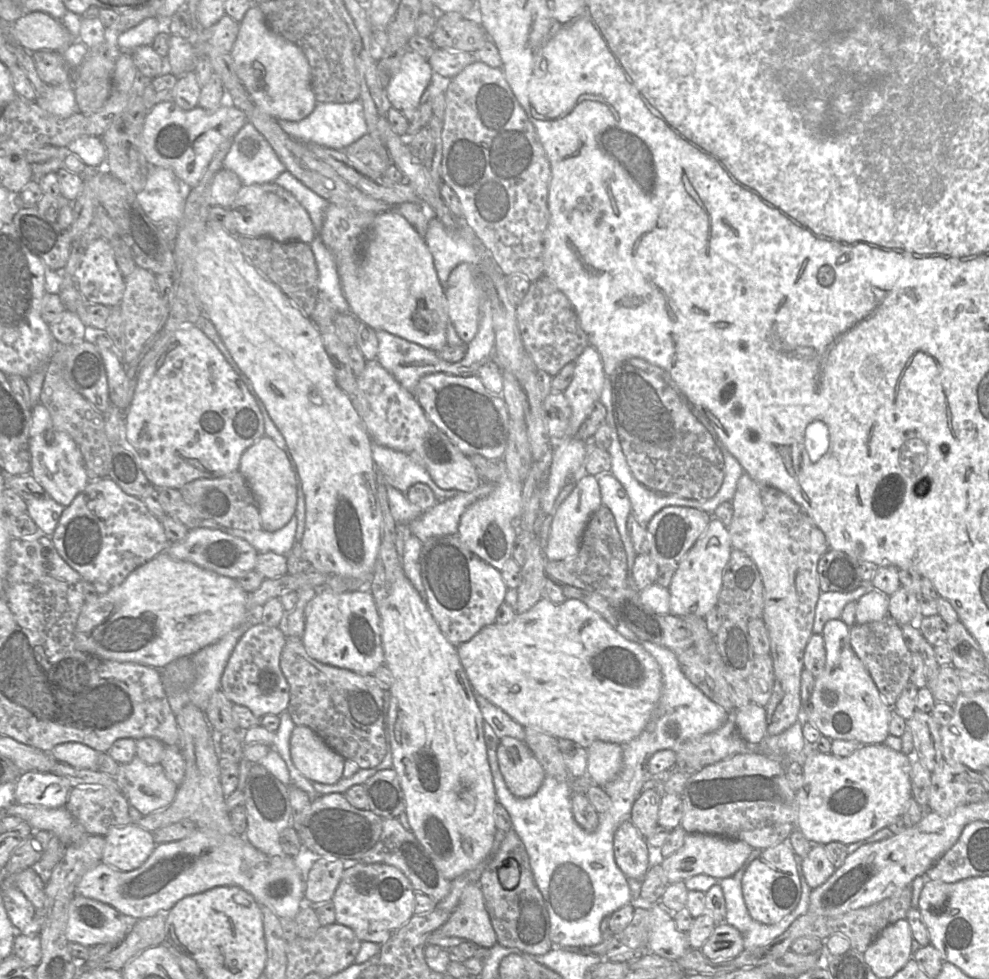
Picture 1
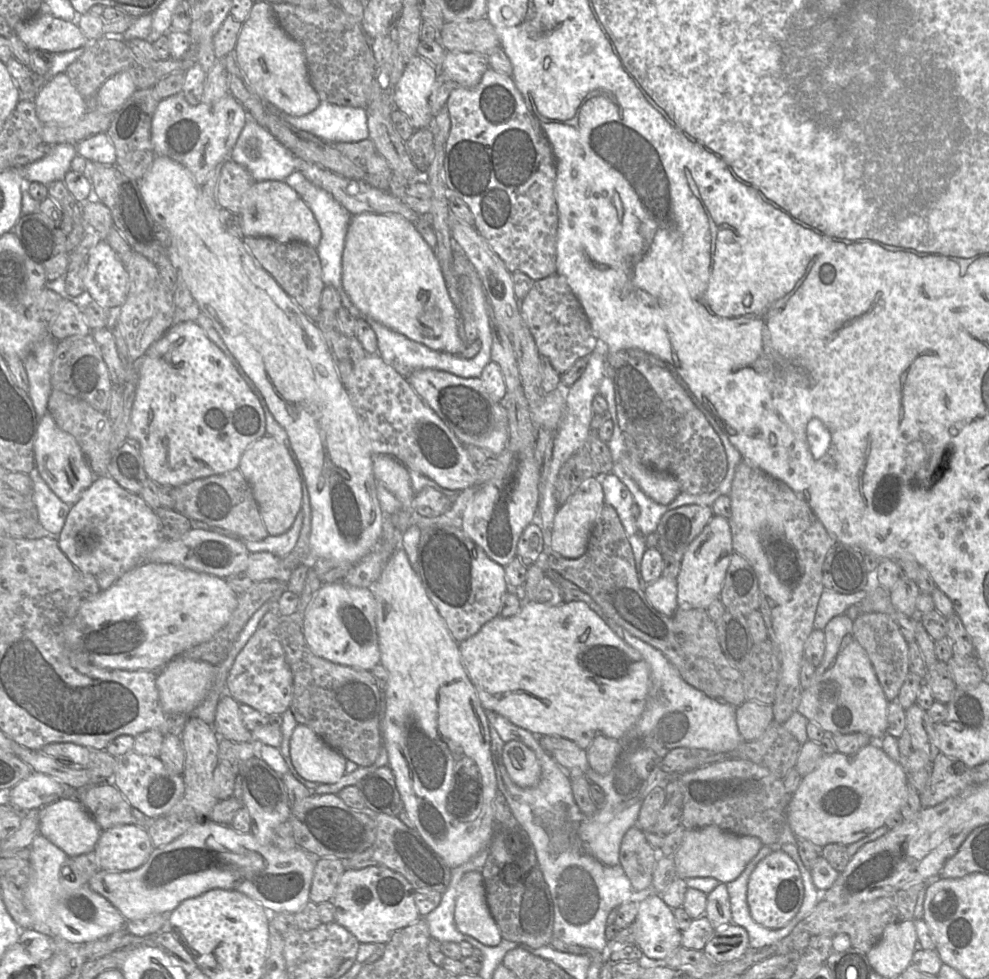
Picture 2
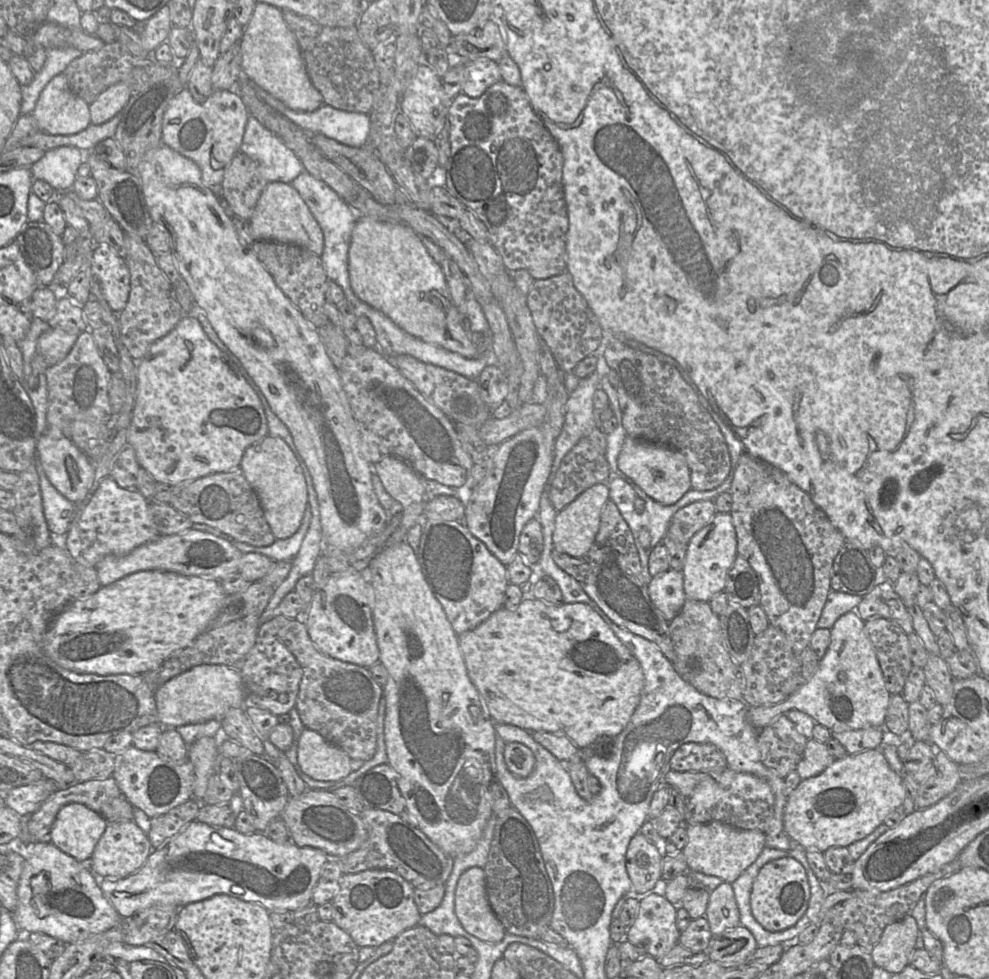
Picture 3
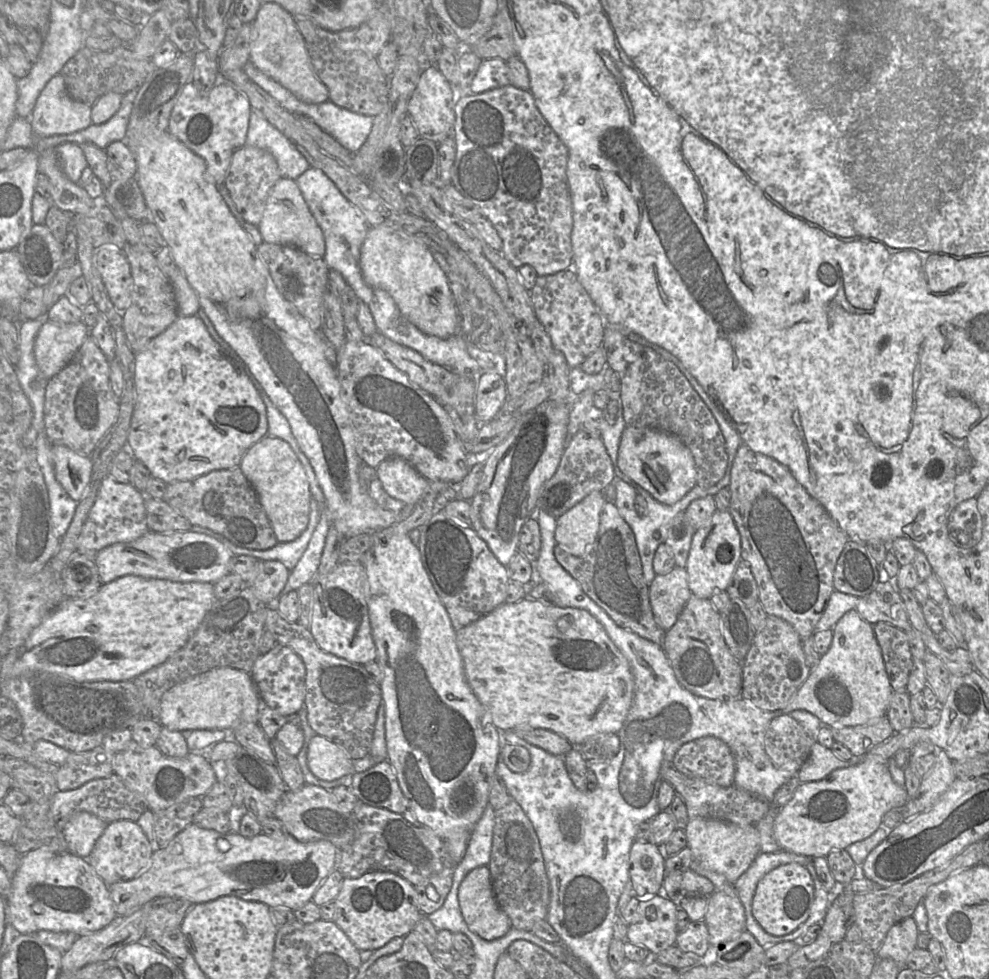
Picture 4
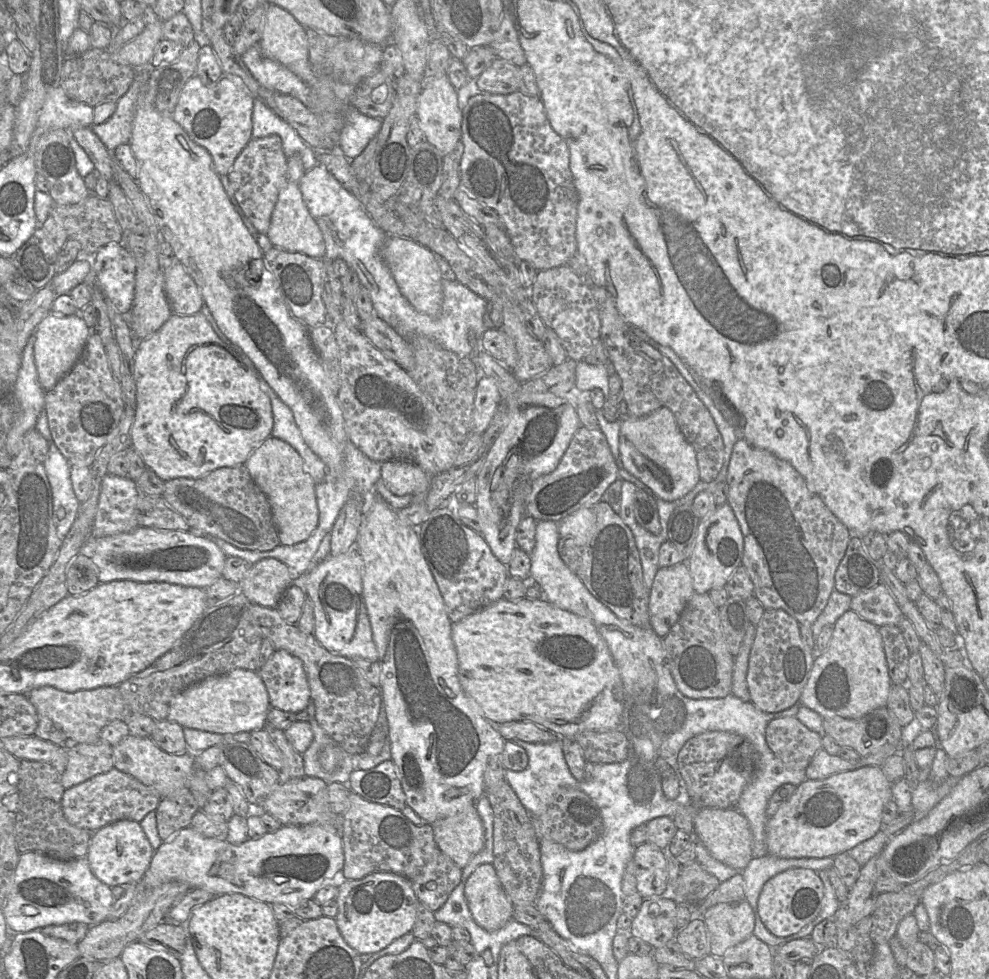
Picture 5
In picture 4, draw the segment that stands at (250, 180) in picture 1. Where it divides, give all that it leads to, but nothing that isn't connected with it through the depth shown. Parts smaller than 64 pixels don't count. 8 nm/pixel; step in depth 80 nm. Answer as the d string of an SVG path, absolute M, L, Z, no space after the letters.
M255 109L251 111L246 145L269 151L276 159L280 177L296 180L310 167L294 145Z

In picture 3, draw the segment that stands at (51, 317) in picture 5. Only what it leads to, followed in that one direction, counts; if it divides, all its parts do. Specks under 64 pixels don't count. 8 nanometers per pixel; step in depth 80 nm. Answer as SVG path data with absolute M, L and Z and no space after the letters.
M49 328L38 338L37 352L42 355L48 367L52 367L67 356L78 335L60 328Z

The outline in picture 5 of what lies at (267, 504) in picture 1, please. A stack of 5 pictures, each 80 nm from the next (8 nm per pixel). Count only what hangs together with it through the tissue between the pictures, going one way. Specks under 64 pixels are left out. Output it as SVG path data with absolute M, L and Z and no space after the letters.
M268 437L250 454L244 466L271 505L280 543L291 546L307 540L318 526L319 510L316 484L305 472L298 452L288 442Z

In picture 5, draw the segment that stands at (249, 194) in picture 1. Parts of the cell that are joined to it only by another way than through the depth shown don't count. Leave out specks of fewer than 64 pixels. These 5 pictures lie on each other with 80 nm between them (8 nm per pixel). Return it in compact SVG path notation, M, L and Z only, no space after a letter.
M288 182L280 191L266 233L273 246L289 252L298 252L317 259L325 257L322 232L308 211L297 183Z

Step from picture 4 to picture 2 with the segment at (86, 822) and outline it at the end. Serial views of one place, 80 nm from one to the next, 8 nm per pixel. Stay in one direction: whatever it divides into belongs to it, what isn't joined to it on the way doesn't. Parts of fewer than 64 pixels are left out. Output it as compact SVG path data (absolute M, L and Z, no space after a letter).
M63 797L39 809L39 832L69 857L94 850L101 829L75 797Z

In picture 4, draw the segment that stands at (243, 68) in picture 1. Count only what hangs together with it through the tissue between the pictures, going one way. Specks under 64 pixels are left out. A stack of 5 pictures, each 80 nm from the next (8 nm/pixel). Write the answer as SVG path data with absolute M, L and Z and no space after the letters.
M261 3L257 11L252 22L249 61L305 103L319 104L329 100L327 87L316 77L311 67L305 41L294 22L294 16L277 3Z

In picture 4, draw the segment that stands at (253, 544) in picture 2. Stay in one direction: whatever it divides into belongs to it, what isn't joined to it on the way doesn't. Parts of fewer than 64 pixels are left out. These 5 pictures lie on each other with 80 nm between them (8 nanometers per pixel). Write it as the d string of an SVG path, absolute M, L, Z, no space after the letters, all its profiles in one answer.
M311 498L310 501L310 519L306 530L294 541L278 542L274 547L268 550L254 550L240 547L223 535L216 533L208 528L192 525L192 532L205 534L221 542L234 556L246 555L259 560L280 561L291 572L303 556L311 537L319 522L319 508L317 502Z

